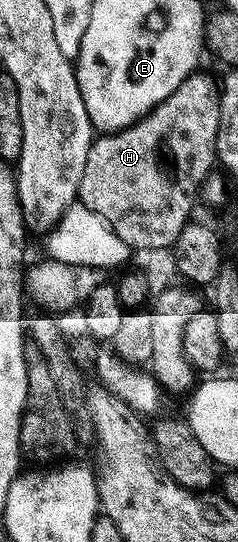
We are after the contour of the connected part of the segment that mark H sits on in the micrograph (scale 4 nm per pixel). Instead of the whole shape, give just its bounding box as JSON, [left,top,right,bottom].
[79,71,220,250]

